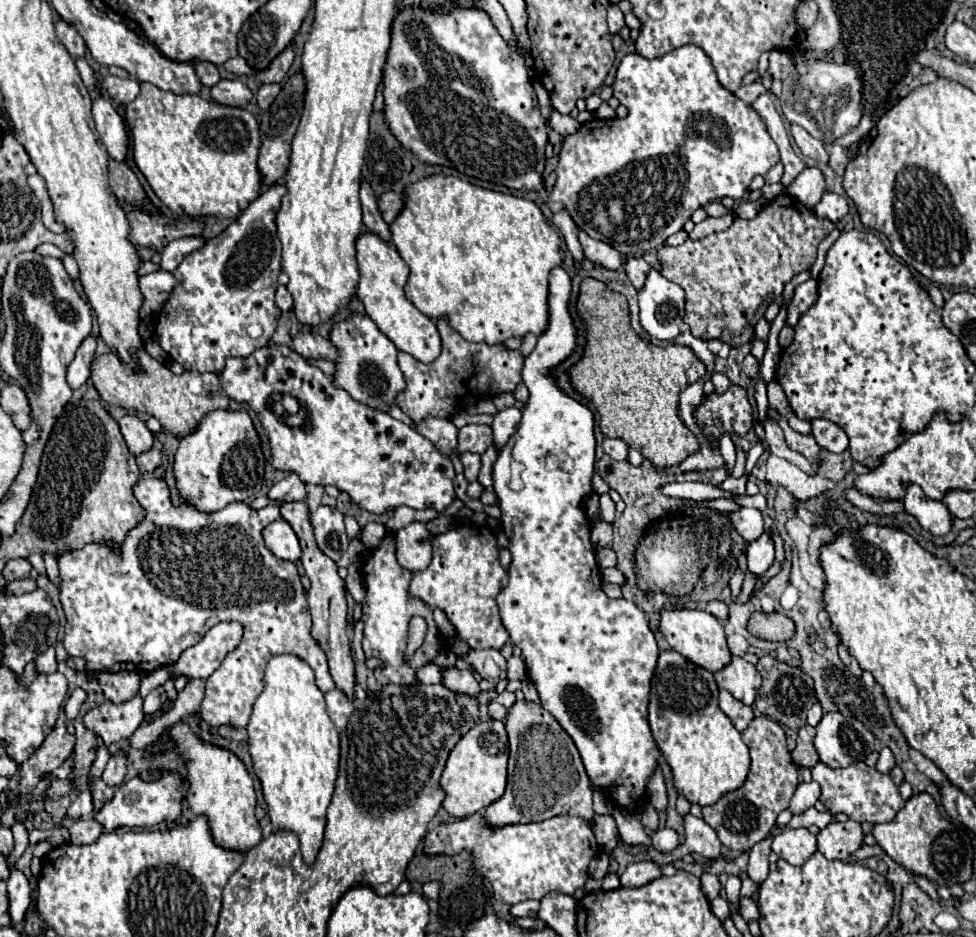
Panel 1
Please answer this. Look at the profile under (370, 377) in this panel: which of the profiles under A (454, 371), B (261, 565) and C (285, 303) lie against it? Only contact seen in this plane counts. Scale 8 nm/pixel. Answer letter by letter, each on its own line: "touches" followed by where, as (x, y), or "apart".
A: touches (402, 376)
B: apart
C: apart

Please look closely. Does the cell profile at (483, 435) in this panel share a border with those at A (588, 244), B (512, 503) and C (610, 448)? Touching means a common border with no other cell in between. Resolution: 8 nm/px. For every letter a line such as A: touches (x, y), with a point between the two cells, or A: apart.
A: apart
B: apart
C: apart

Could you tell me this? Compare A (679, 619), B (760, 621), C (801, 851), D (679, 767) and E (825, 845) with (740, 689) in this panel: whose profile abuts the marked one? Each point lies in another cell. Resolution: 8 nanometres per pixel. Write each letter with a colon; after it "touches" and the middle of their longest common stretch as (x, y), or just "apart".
A: touches (724, 666)
B: apart
C: apart
D: touches (715, 681)
E: apart

